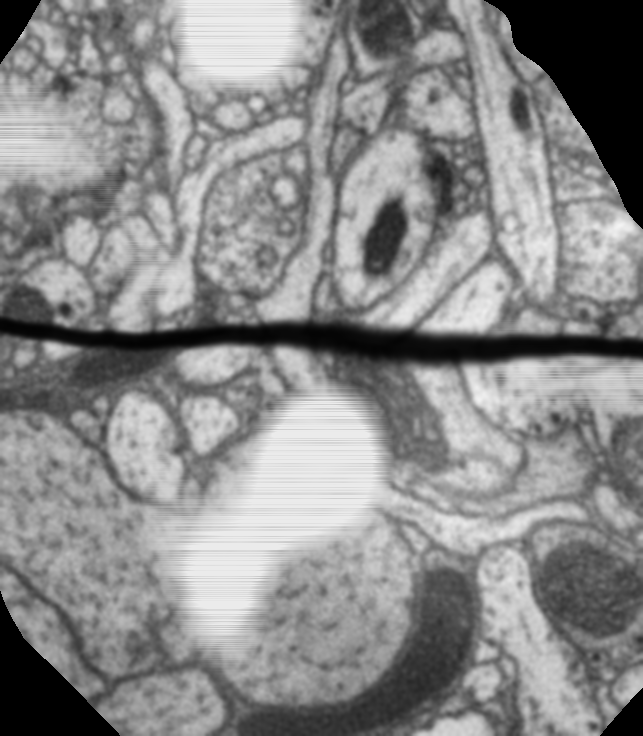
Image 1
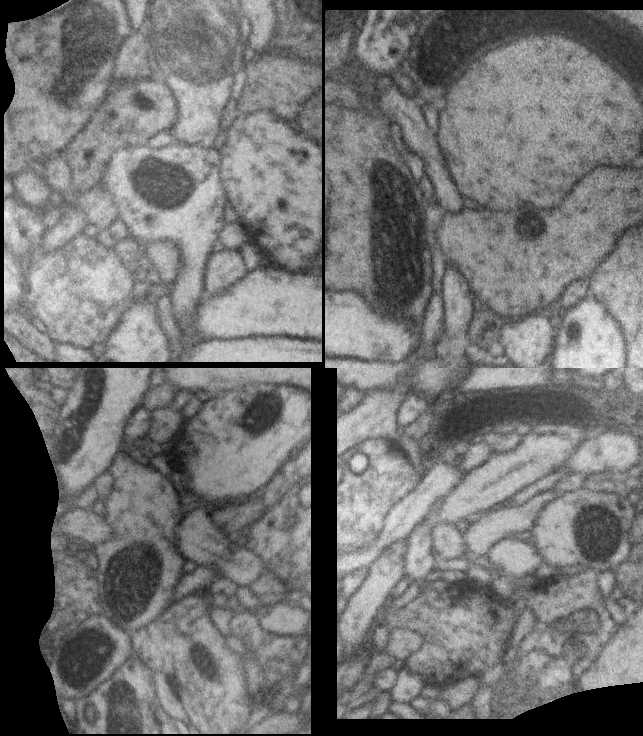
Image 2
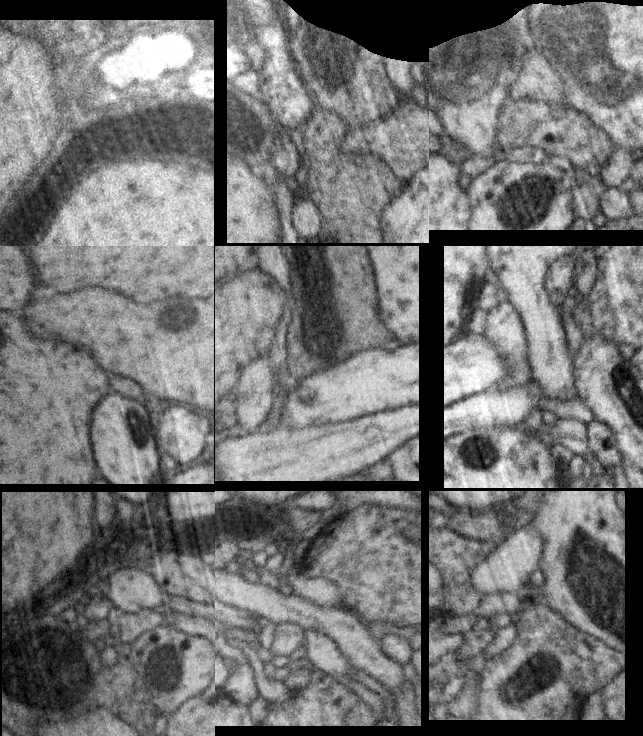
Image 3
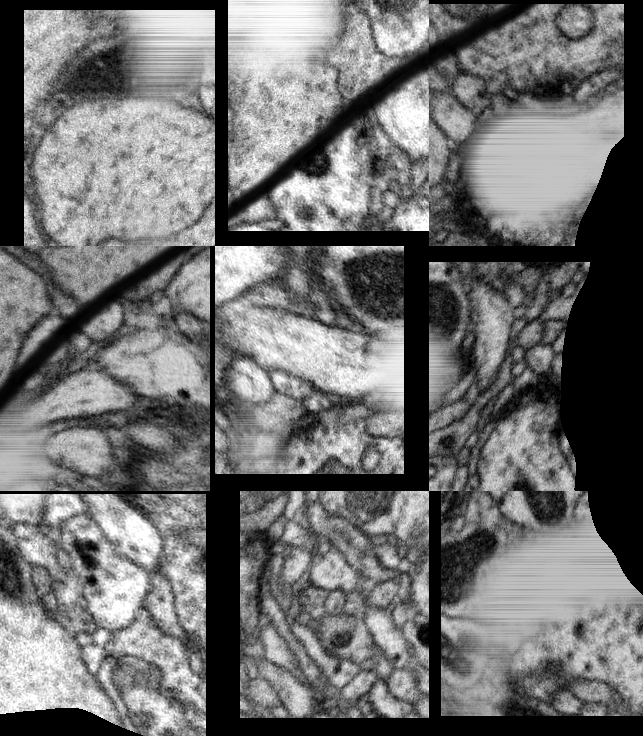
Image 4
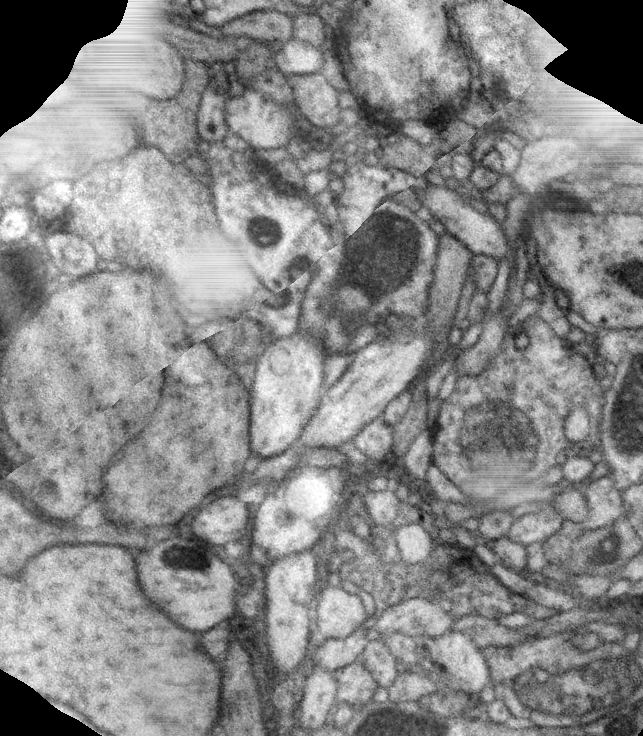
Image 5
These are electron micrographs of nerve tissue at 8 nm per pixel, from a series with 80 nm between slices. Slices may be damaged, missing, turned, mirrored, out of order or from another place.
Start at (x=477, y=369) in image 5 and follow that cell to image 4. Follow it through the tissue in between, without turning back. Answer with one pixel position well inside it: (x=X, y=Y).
(x=450, y=439)

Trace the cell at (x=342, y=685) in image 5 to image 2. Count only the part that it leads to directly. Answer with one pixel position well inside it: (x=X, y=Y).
(x=623, y=482)

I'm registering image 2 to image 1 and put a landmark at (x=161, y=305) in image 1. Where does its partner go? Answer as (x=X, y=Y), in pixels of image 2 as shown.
(x=468, y=471)

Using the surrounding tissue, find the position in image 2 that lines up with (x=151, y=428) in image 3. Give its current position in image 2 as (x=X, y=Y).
(x=563, y=329)

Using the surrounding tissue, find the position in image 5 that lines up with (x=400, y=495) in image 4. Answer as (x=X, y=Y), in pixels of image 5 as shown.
(x=533, y=419)

